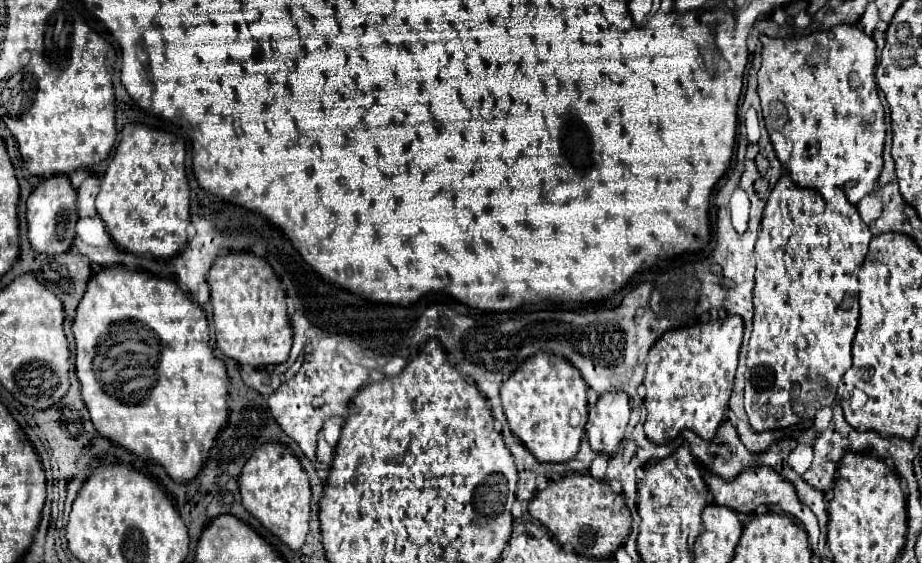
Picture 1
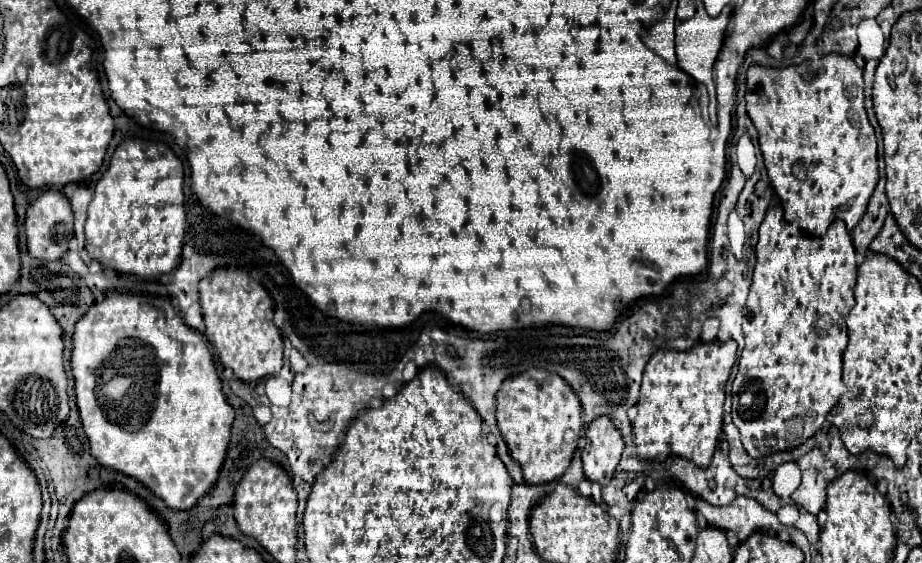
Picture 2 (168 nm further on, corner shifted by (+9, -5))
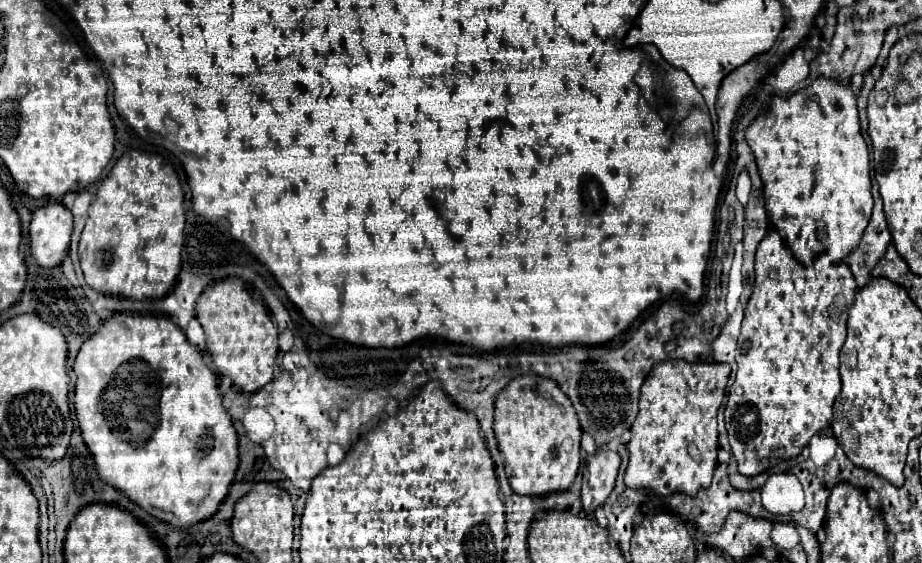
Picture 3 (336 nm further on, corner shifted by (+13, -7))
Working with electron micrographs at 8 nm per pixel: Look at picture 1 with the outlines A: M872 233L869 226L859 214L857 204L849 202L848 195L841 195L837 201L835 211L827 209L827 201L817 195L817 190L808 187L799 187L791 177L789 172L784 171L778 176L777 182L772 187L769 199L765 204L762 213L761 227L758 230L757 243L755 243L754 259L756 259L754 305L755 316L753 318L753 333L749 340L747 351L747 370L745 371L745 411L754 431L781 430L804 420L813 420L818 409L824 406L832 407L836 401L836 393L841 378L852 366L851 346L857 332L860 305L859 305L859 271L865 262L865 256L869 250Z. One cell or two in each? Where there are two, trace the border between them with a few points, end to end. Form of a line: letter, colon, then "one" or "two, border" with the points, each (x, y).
A: one

